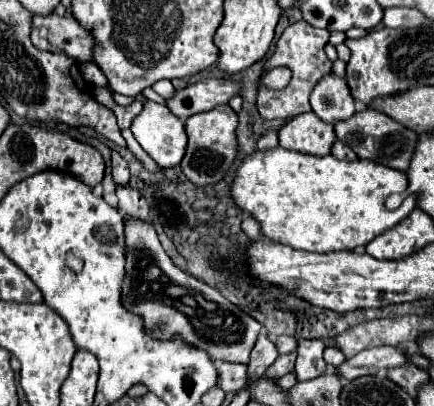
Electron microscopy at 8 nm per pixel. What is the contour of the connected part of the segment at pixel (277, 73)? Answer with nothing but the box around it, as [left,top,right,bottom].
[261,68,291,88]

